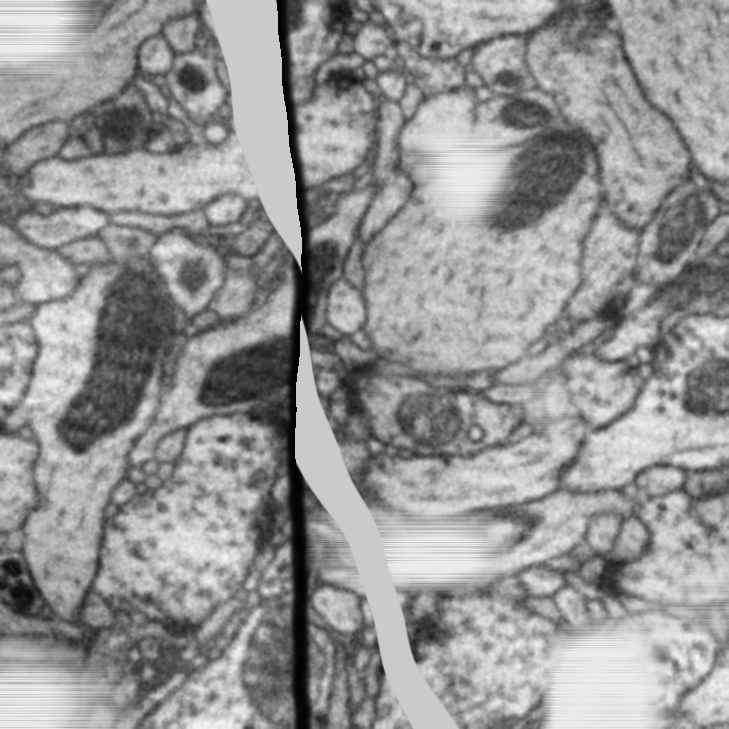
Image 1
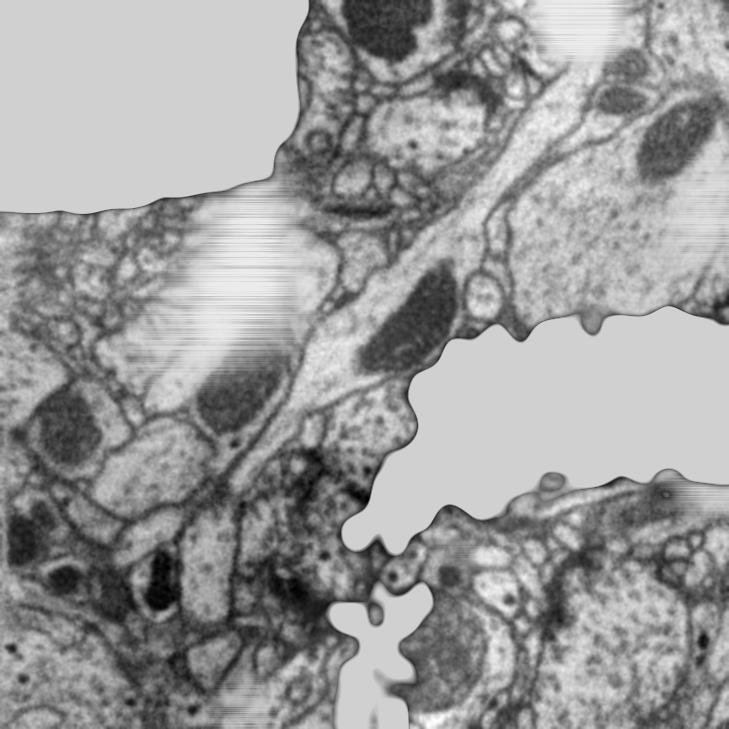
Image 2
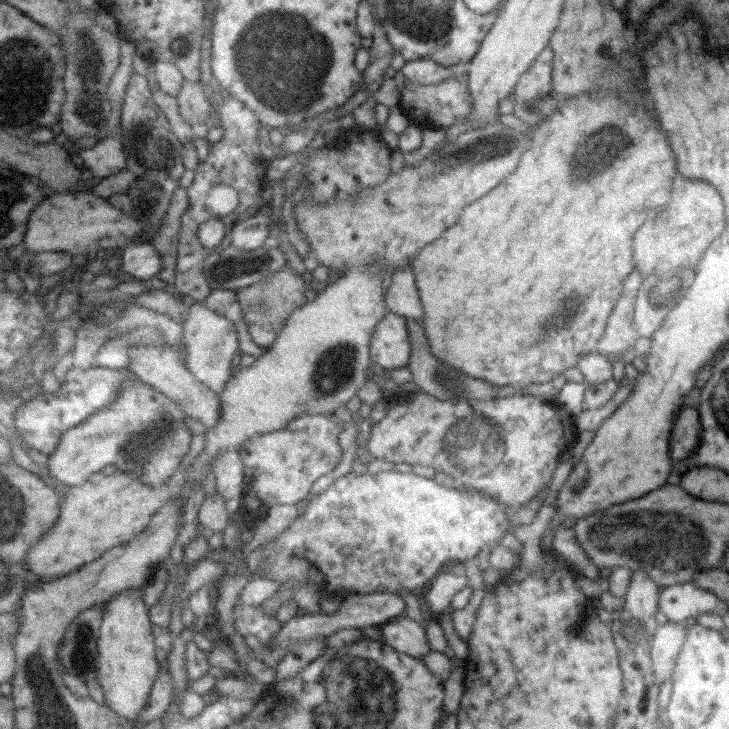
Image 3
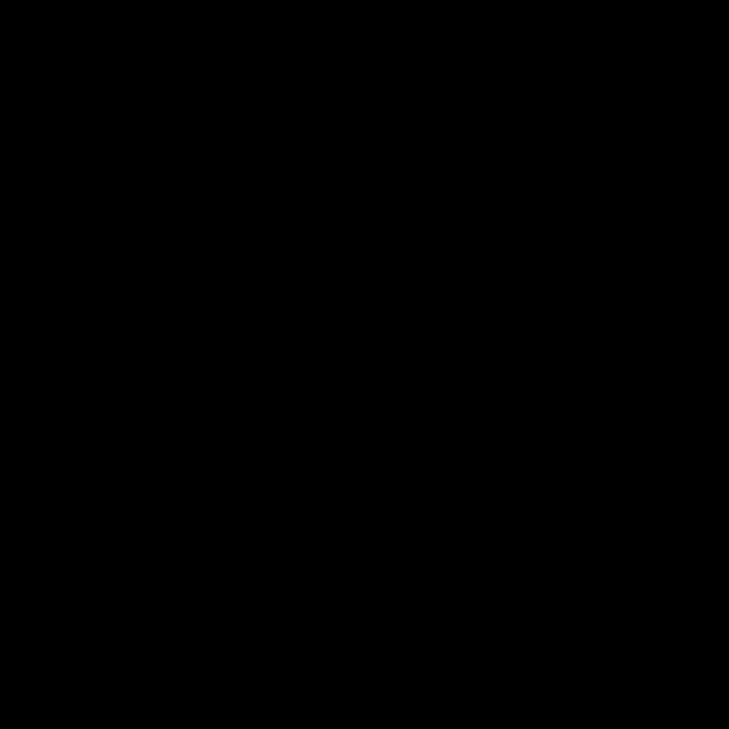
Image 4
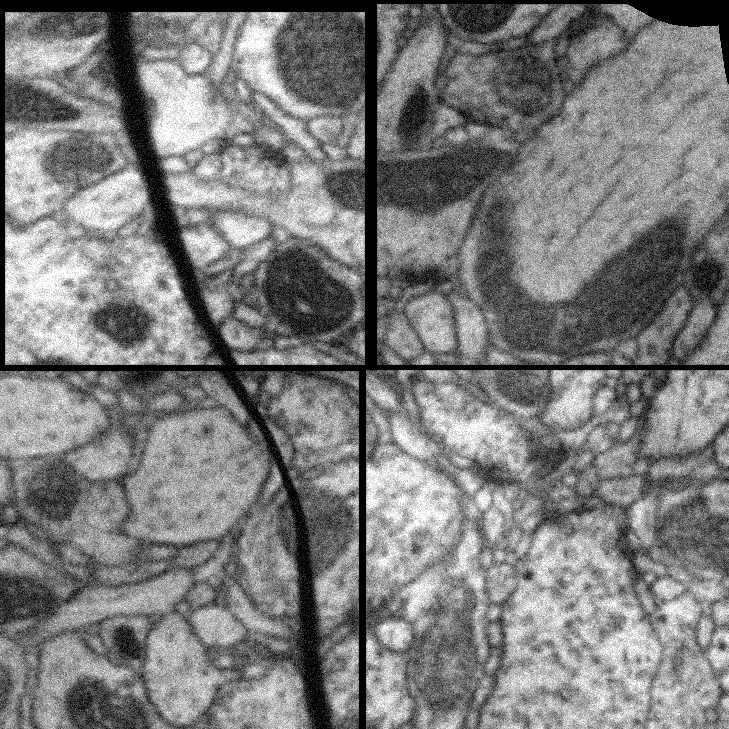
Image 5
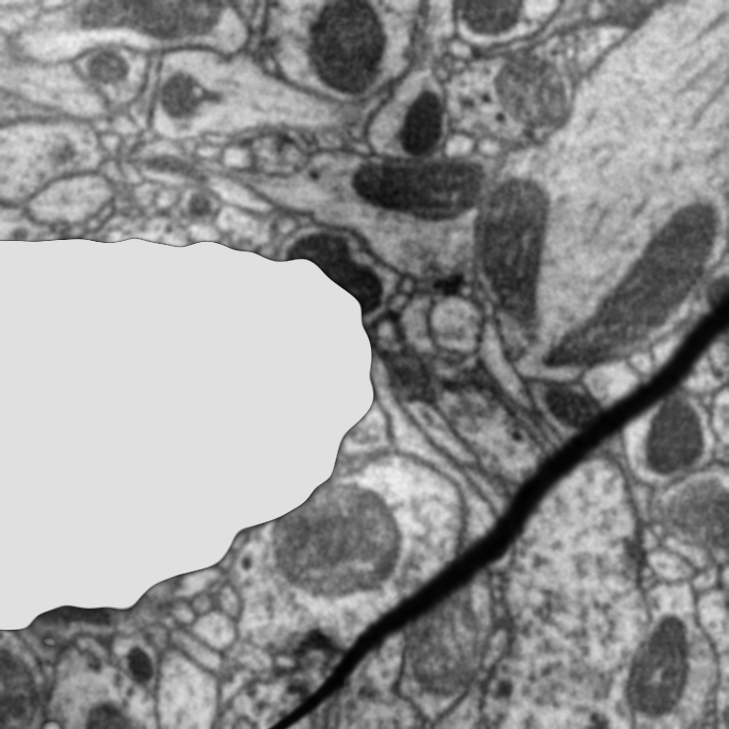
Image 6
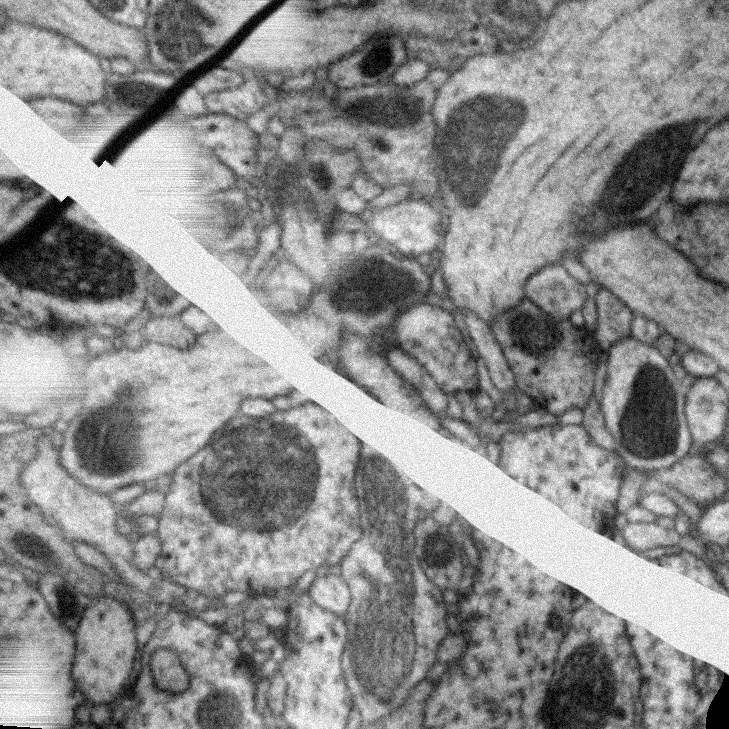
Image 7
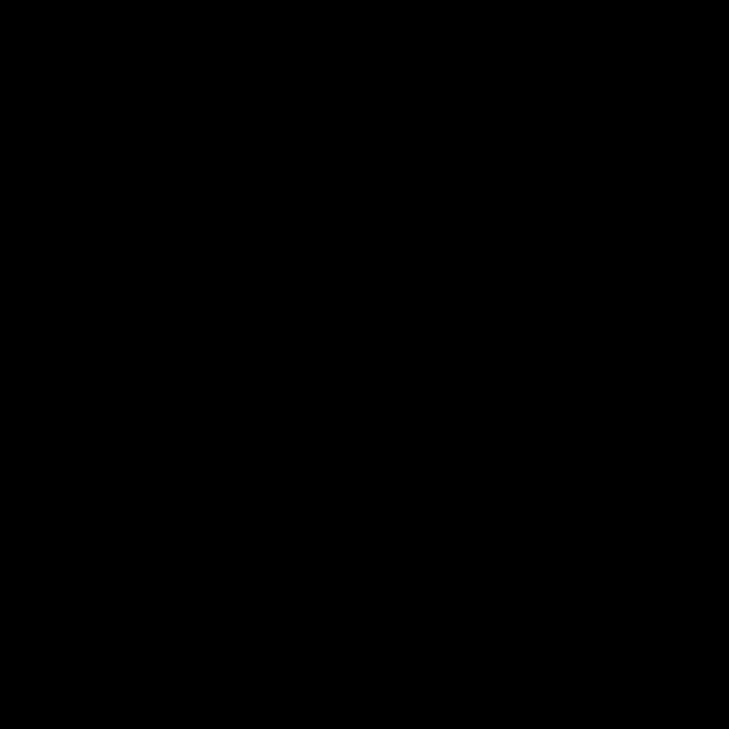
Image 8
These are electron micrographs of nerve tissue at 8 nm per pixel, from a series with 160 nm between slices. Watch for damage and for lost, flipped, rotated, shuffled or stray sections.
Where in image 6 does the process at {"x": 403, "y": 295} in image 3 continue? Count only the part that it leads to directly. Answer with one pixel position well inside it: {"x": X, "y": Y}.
{"x": 493, "y": 354}

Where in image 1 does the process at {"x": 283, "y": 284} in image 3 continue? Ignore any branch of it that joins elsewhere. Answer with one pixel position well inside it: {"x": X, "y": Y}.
{"x": 233, "y": 300}

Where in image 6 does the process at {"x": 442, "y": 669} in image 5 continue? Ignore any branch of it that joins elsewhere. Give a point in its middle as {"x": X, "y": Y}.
{"x": 451, "y": 614}

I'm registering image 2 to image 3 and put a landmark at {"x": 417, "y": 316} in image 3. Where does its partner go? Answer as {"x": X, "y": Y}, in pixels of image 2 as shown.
{"x": 512, "y": 270}

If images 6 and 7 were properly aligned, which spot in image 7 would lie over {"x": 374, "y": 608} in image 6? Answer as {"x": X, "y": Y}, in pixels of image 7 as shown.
{"x": 285, "y": 540}

